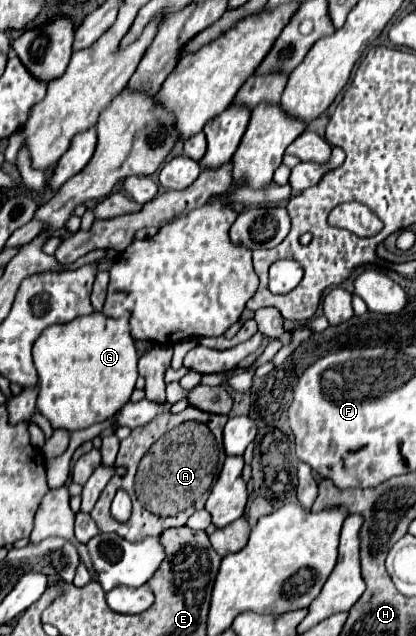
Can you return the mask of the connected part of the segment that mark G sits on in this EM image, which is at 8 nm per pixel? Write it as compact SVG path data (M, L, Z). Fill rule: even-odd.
M93 312L89 316L79 316L77 320L65 324L51 324L35 340L33 362L39 374L37 412L41 412L53 428L67 428L69 432L81 430L111 418L121 406L125 406L135 388L139 360L135 338L129 332L129 316L129 312L121 318L111 318L103 312Z

